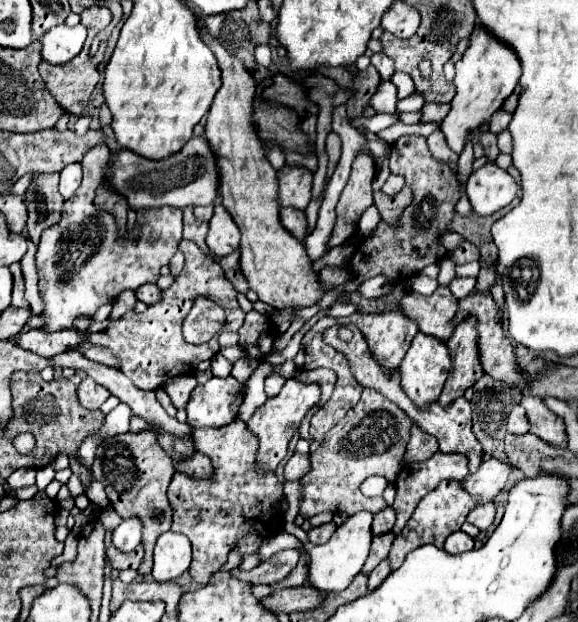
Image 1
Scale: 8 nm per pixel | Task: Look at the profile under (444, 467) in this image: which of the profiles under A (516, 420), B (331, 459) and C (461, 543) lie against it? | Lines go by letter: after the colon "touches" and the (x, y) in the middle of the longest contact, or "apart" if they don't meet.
A: apart
B: touches (398, 473)
C: apart

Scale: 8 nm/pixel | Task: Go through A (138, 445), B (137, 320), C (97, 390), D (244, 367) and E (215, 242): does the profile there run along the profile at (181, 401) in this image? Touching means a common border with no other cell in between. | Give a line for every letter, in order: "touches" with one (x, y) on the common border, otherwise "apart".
A: apart
B: touches (177, 375)
C: apart
D: apart
E: apart

